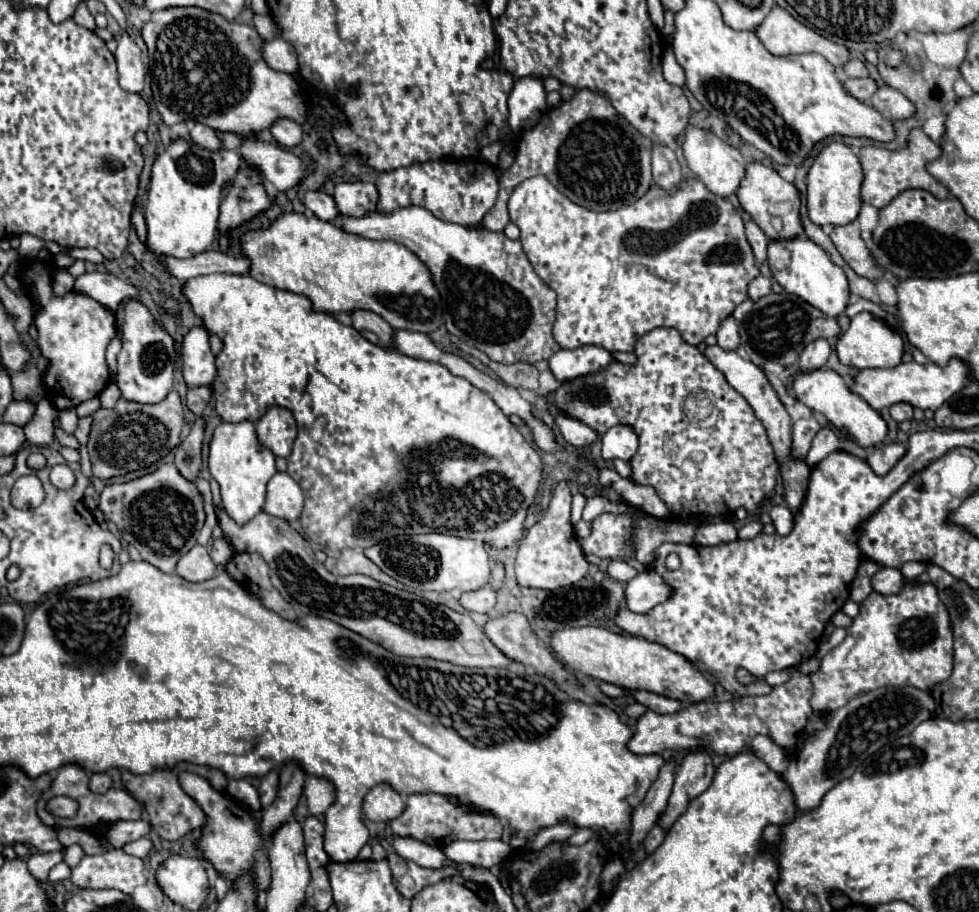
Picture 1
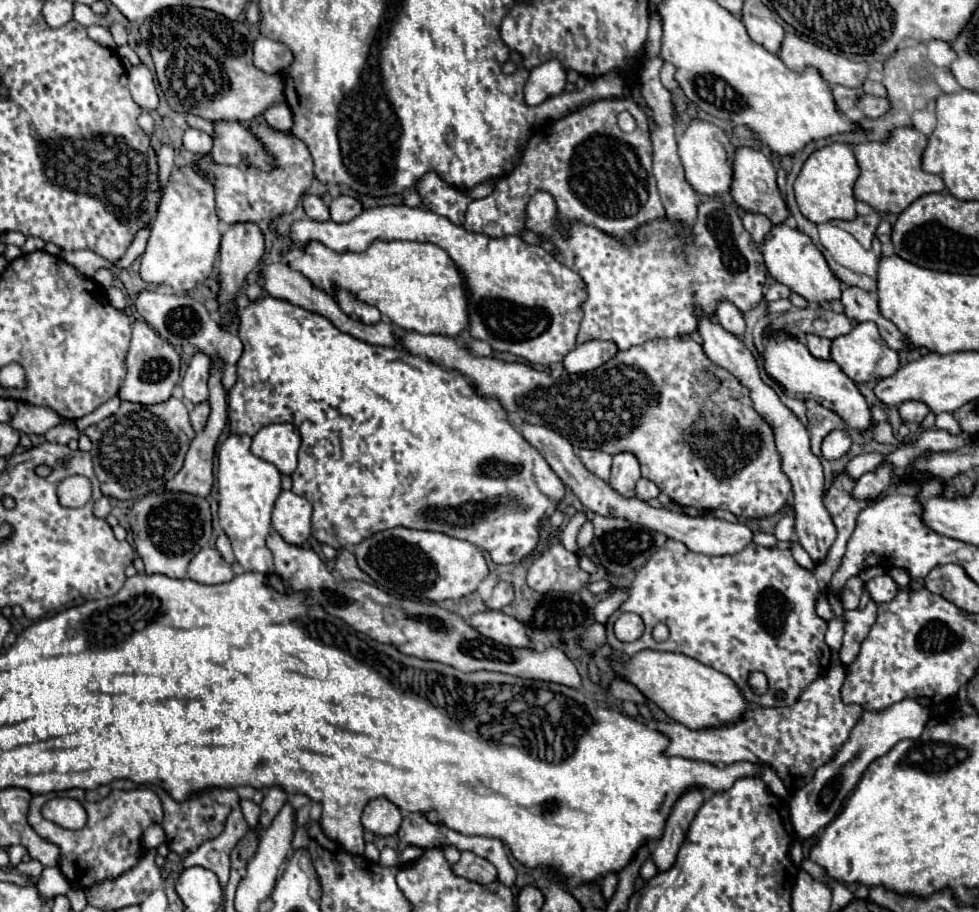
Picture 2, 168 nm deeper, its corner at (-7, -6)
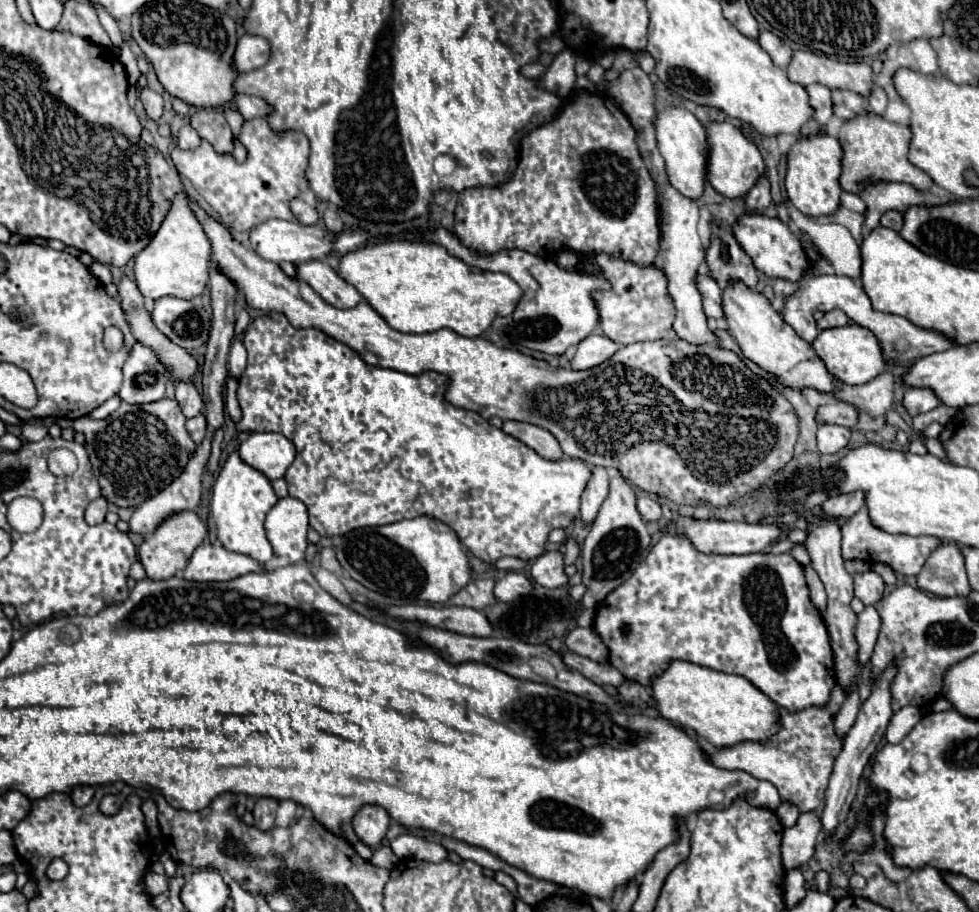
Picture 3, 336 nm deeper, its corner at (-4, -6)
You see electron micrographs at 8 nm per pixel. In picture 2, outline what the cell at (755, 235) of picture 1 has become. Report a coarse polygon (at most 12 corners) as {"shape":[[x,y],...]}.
{"shape":[[745,212],[743,226],[759,244],[773,224],[767,216]]}

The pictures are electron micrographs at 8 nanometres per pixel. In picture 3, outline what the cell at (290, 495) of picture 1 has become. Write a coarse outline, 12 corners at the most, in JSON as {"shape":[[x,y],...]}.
{"shape":[[280,498],[266,514],[276,556],[304,558],[308,510]]}

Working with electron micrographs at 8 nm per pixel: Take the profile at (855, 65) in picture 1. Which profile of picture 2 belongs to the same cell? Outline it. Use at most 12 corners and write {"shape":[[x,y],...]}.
{"shape":[[865,80],[863,92],[871,96],[887,96],[881,82]]}

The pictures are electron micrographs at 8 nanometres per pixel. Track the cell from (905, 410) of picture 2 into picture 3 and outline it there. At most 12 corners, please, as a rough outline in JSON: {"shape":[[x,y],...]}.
{"shape":[[908,388],[904,408],[914,418],[940,402],[926,388]]}

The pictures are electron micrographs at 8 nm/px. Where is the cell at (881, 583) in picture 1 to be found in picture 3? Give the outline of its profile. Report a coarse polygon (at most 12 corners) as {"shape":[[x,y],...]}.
{"shape":[[868,570],[854,576],[854,596],[876,604],[884,594],[880,574]]}

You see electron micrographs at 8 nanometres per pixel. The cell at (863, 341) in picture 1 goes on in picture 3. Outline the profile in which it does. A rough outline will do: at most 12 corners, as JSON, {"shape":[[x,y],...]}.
{"shape":[[858,324],[822,330],[812,346],[844,384],[888,370],[876,336]]}

